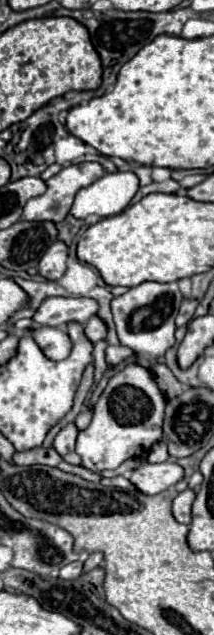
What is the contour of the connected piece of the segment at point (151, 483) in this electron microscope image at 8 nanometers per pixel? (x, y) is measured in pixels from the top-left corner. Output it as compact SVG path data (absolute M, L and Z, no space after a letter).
M165 461L165 463L145 463L139 469L133 471L131 475L131 483L145 495L157 495L165 489L169 489L171 485L175 485L179 479L183 479L183 469L173 463L173 461Z

